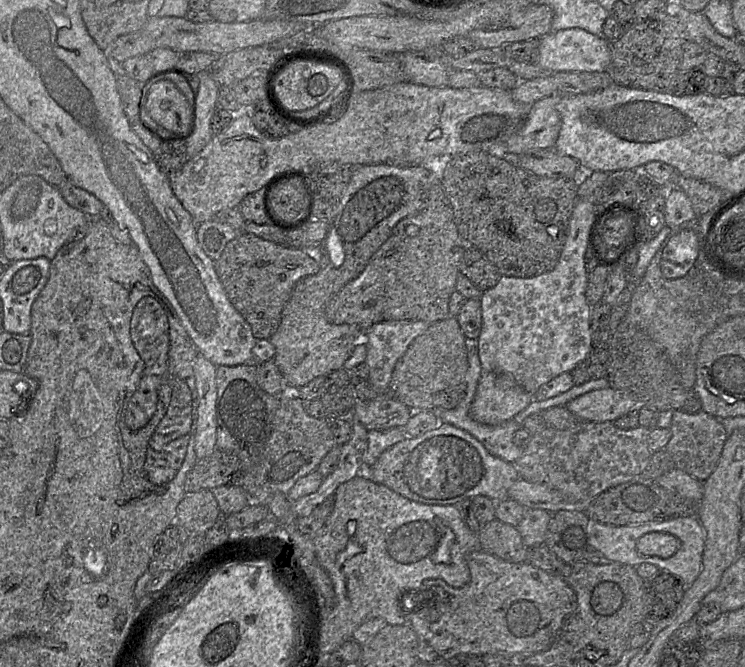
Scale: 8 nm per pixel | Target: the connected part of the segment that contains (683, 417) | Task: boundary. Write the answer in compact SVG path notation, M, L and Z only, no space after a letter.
M673 410L669 429L671 438L664 450L672 457L675 468L701 482L706 481L717 467L727 439L723 425L716 417L703 410L696 413Z

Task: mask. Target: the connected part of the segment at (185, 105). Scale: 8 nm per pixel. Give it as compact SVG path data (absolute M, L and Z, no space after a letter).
M173 82L154 83L148 92L146 109L153 121L171 135L186 138L192 133L193 109Z

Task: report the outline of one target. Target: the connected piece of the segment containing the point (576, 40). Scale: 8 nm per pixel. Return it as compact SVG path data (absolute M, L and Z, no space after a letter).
M580 28L550 32L539 39L532 62L553 72L606 72L611 62L610 42Z

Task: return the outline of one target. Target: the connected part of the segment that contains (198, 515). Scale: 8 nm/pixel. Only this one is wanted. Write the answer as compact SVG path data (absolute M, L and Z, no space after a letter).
M212 490L186 494L179 503L176 520L189 534L205 534L222 516Z

